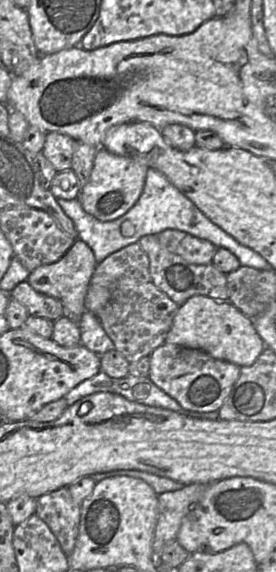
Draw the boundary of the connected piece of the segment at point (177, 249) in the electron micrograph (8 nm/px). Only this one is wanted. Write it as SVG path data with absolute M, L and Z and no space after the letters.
M166 229L157 235L161 245L169 252L192 264L211 263L217 249L207 240L176 229Z

